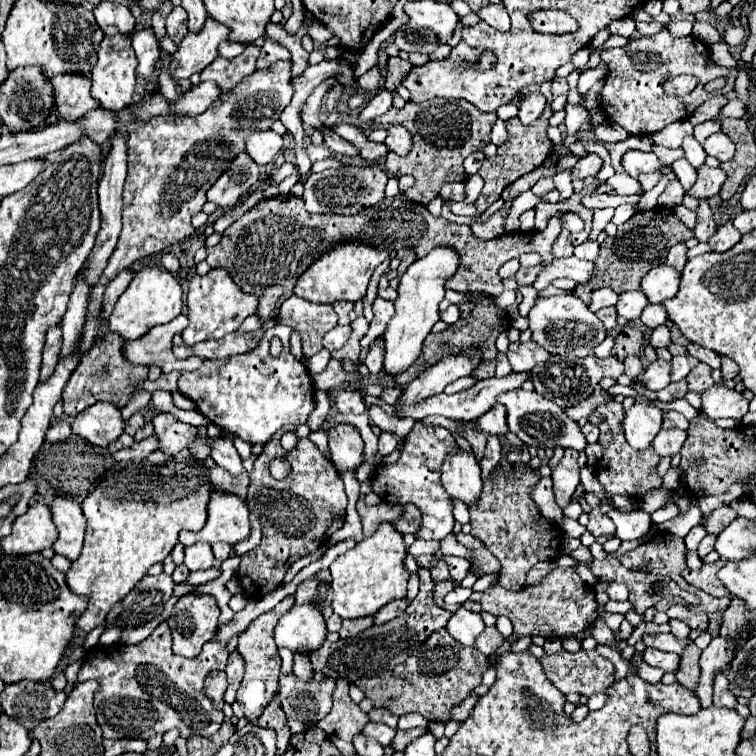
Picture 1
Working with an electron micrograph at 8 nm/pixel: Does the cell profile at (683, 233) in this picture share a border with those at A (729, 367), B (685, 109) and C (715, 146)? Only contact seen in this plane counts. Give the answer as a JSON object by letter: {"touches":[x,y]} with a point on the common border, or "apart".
{"A":"apart","B":"apart","C":"apart"}

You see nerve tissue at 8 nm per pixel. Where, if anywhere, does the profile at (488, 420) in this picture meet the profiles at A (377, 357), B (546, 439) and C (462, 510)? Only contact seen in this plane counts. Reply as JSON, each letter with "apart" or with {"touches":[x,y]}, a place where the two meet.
{"A":"apart","B":{"touches":[506,414]},"C":"apart"}

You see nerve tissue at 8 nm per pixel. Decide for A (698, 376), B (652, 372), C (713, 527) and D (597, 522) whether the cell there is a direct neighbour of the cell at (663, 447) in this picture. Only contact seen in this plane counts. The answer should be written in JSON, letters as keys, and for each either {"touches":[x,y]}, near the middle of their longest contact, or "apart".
{"A":"apart","B":"apart","C":"apart","D":"apart"}

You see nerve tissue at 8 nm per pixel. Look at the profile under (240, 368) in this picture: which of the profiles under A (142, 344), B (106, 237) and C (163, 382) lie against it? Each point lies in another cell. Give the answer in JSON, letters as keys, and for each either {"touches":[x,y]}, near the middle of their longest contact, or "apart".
{"A":{"touches":[194,369]},"B":"apart","C":{"touches":[177,381]}}

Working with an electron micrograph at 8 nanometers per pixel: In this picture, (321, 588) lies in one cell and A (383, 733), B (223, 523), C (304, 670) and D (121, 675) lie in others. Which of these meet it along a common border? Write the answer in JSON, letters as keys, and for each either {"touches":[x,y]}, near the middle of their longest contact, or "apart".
{"A":"apart","B":"apart","C":"apart","D":{"touches":[310,577]}}

